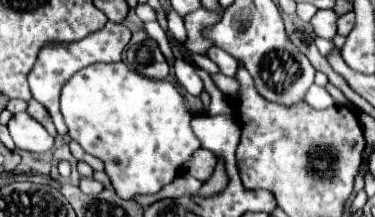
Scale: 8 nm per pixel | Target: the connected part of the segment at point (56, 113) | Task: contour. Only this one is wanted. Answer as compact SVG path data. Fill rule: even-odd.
M108 21L101 30L95 30L93 34L89 34L87 38L83 38L79 42L71 42L71 44L63 44L63 46L59 46L59 44L45 46L39 52L37 64L29 72L29 88L31 88L33 98L37 102L41 102L47 108L47 112L51 114L53 124L55 124L59 134L67 134L67 126L65 126L61 110L59 110L61 88L67 84L67 80L77 70L81 70L81 68L85 68L85 66L89 66L93 62L115 63L117 60L121 60L123 48L127 46L131 36L132 32L129 32L129 30L119 30L119 24L113 24L113 22Z

